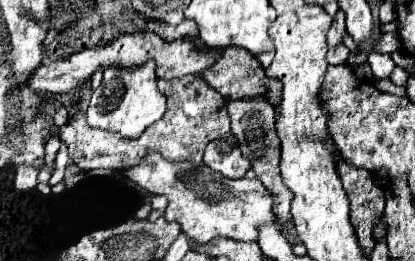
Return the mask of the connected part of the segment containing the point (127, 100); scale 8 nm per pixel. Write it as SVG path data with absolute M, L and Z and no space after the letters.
M148 61L138 69L116 69L116 67L106 69L100 87L92 93L86 119L88 125L92 127L120 133L126 139L136 139L144 133L146 127L158 121L164 115L164 111L166 111L166 97L156 87L154 61Z

